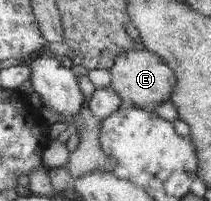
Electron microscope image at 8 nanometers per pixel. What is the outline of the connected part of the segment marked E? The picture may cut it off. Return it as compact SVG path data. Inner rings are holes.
M134 50L121 53L116 60L112 72L112 87L121 96L124 103L133 104L140 108L161 104L171 101L173 88L177 86L176 71L161 58L161 55L147 50Z

